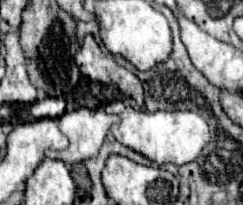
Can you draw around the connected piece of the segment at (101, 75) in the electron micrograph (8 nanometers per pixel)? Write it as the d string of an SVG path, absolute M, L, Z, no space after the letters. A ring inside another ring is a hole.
M86 34L80 52L75 56L75 62L80 72L90 80L118 86L128 98L134 98L138 104L142 104L144 90L138 76L120 66L112 54L104 52L92 34Z

